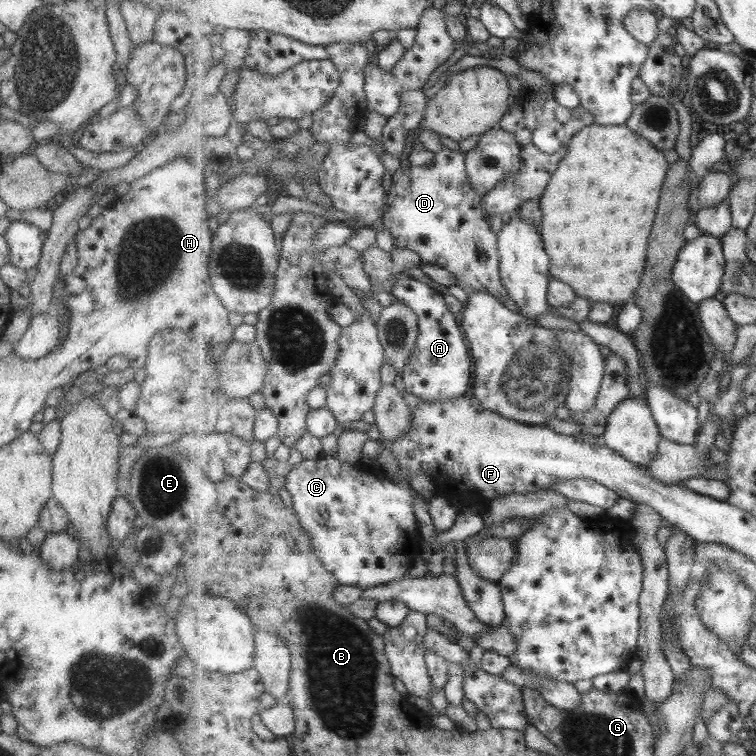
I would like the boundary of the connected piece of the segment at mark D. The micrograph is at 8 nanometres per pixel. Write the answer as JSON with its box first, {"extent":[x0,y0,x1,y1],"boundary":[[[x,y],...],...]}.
{"extent":[384,149,510,298],"boundary":[[[447,149],[435,154],[432,166],[409,165],[398,168],[392,175],[392,186],[388,192],[388,208],[384,214],[384,228],[392,235],[393,246],[417,252],[424,264],[445,268],[456,278],[458,285],[467,292],[489,292],[495,298],[510,298],[500,271],[498,233],[491,230],[489,213],[484,205],[485,193],[471,188],[466,169],[466,153]]]}

